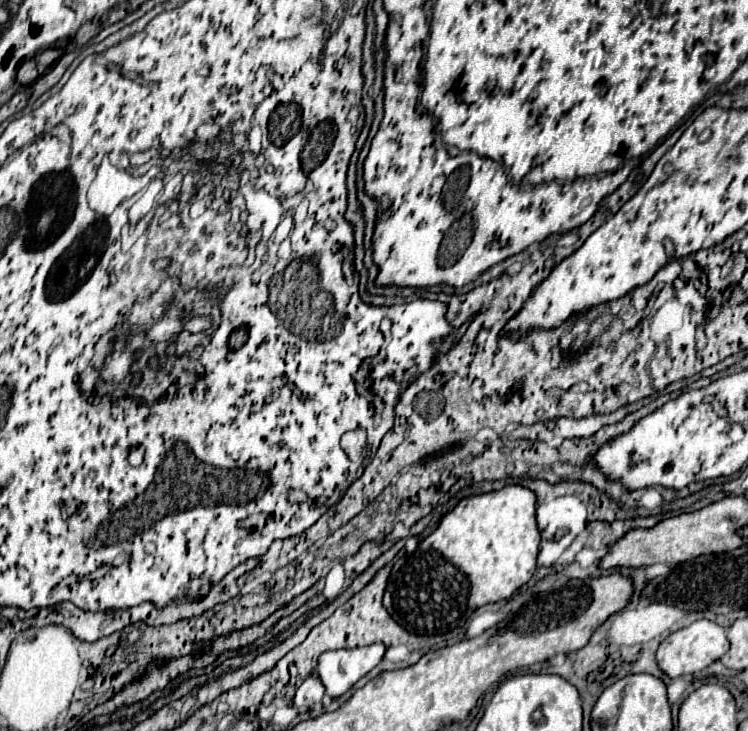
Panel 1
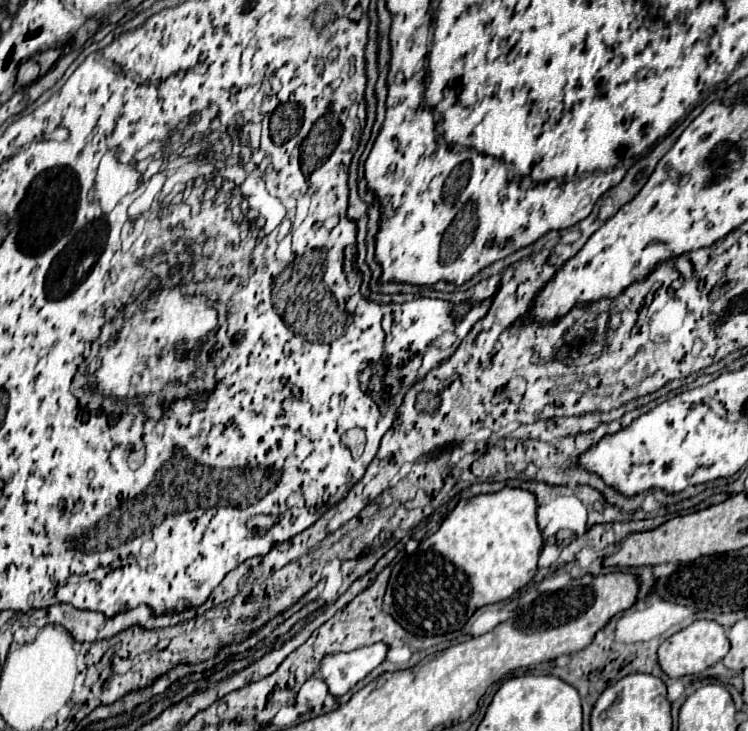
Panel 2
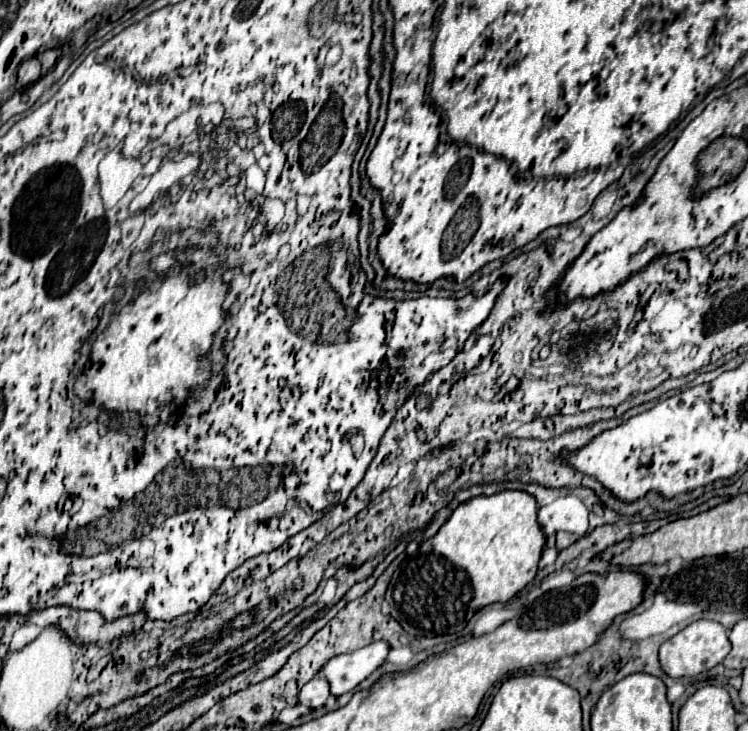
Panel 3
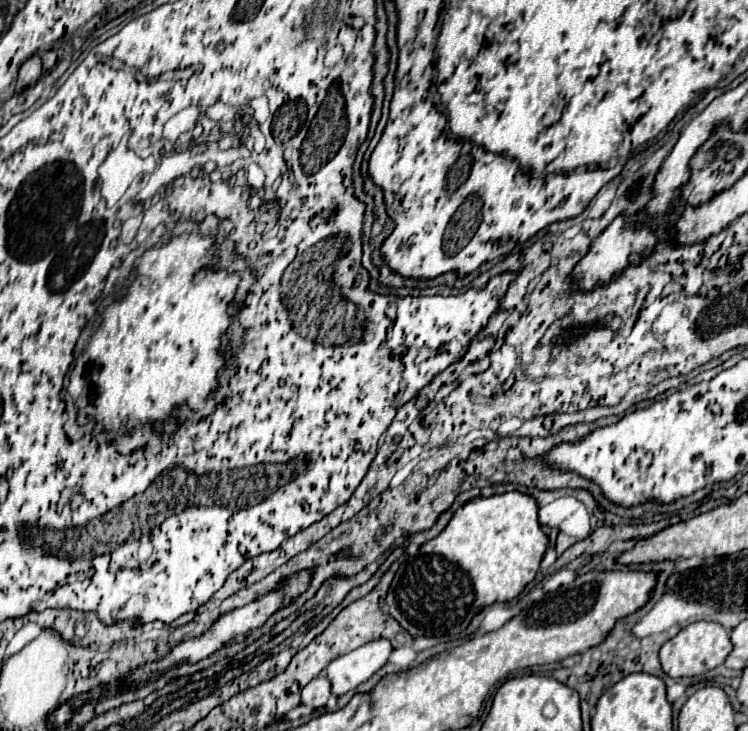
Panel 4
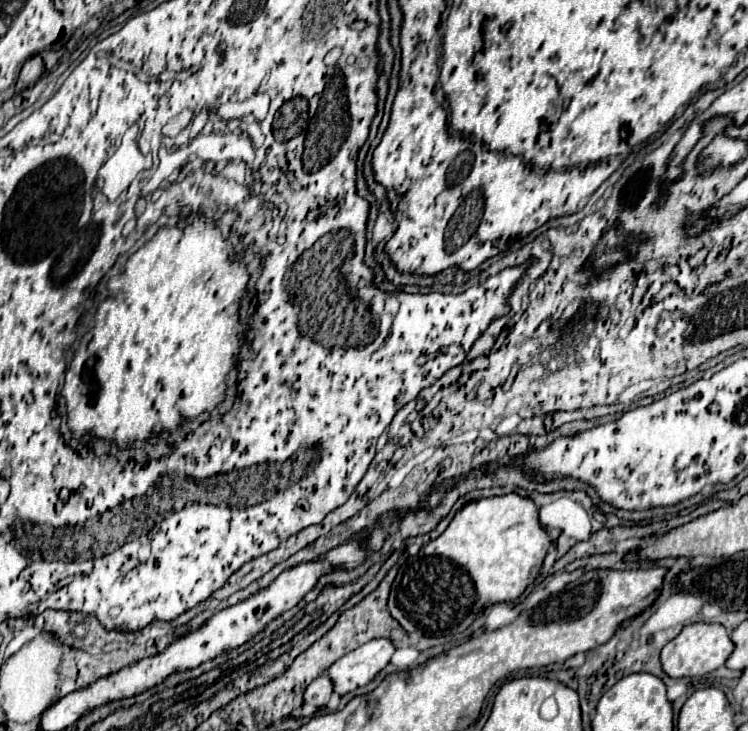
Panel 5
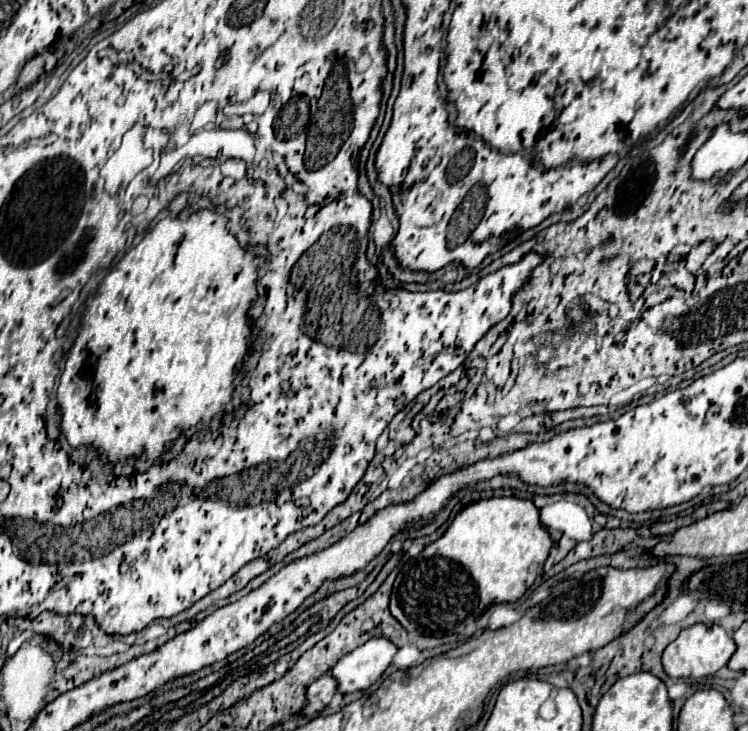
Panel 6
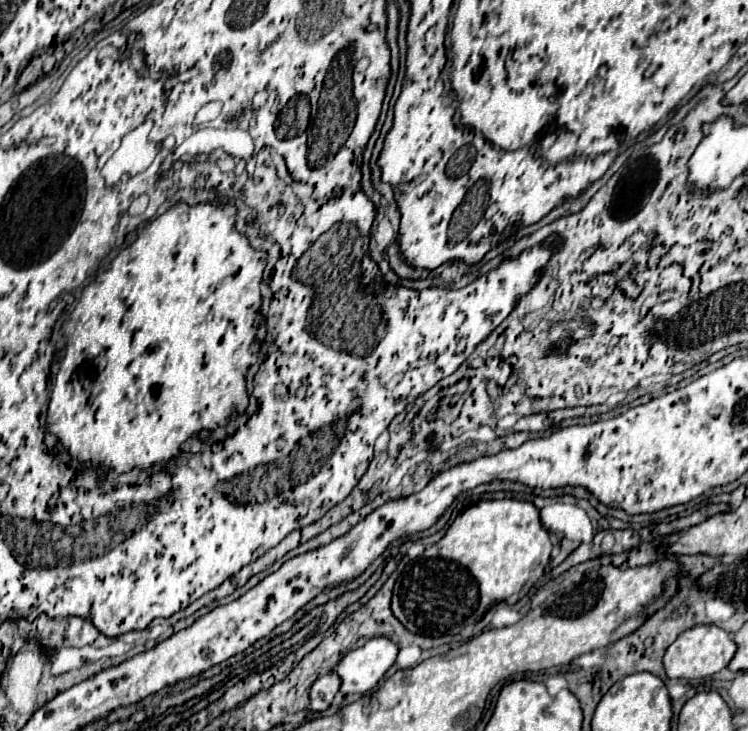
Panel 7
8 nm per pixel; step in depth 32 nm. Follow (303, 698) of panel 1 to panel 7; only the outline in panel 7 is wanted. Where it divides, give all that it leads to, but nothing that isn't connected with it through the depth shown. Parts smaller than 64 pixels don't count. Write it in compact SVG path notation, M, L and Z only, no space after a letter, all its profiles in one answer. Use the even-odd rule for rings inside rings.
M334 672L320 676L310 688L310 710L314 710L314 712L326 710L330 706L332 698L336 696L338 688L340 688L340 678Z

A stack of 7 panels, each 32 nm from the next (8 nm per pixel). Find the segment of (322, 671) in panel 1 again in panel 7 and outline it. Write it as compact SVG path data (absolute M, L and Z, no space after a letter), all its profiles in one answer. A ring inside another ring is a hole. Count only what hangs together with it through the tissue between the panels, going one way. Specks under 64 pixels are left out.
M384 636L372 638L364 646L348 652L334 668L334 674L342 680L340 692L350 694L372 690L394 664L396 654L398 646Z

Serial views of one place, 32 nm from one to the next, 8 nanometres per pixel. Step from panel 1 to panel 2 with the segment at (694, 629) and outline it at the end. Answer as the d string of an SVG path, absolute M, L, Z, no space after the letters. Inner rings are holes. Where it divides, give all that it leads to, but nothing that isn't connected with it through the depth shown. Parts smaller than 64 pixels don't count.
M696 620L688 628L672 634L660 644L658 664L670 678L680 678L686 674L698 674L708 666L720 662L730 650L730 642L726 638L726 630L712 620Z

